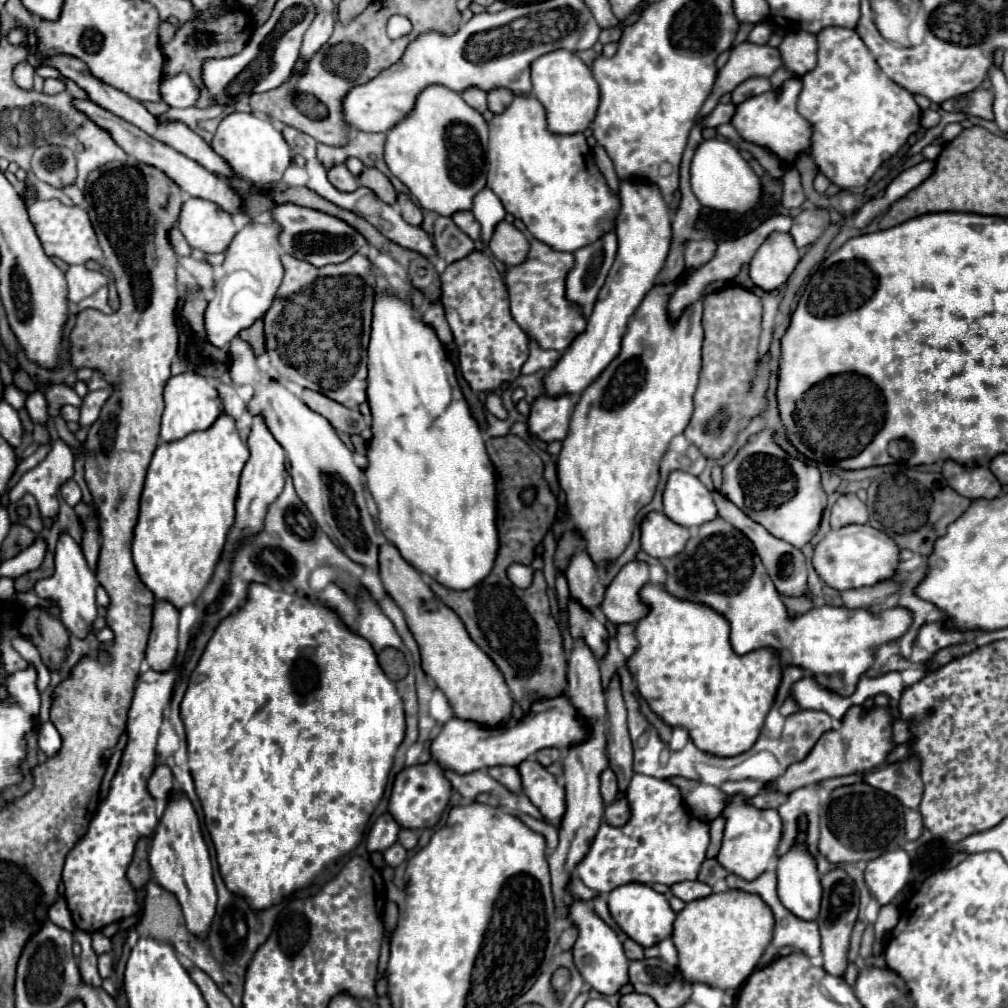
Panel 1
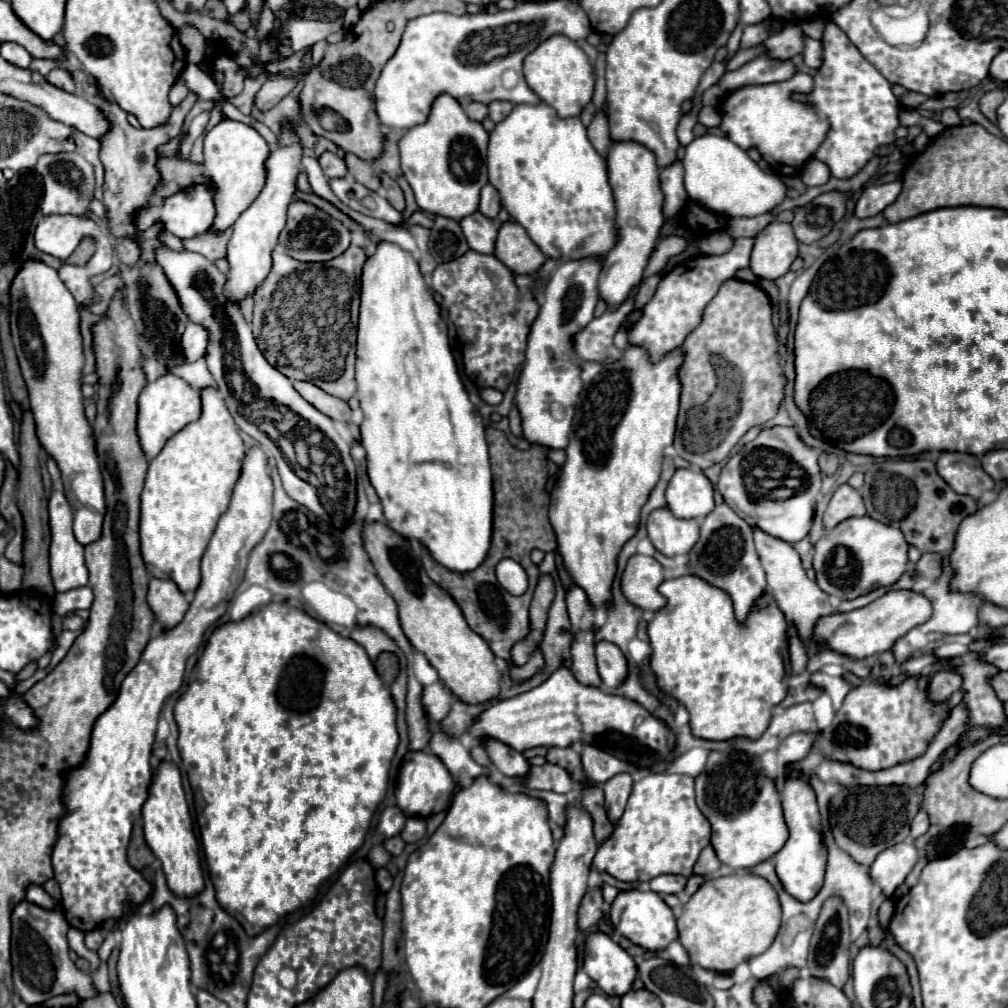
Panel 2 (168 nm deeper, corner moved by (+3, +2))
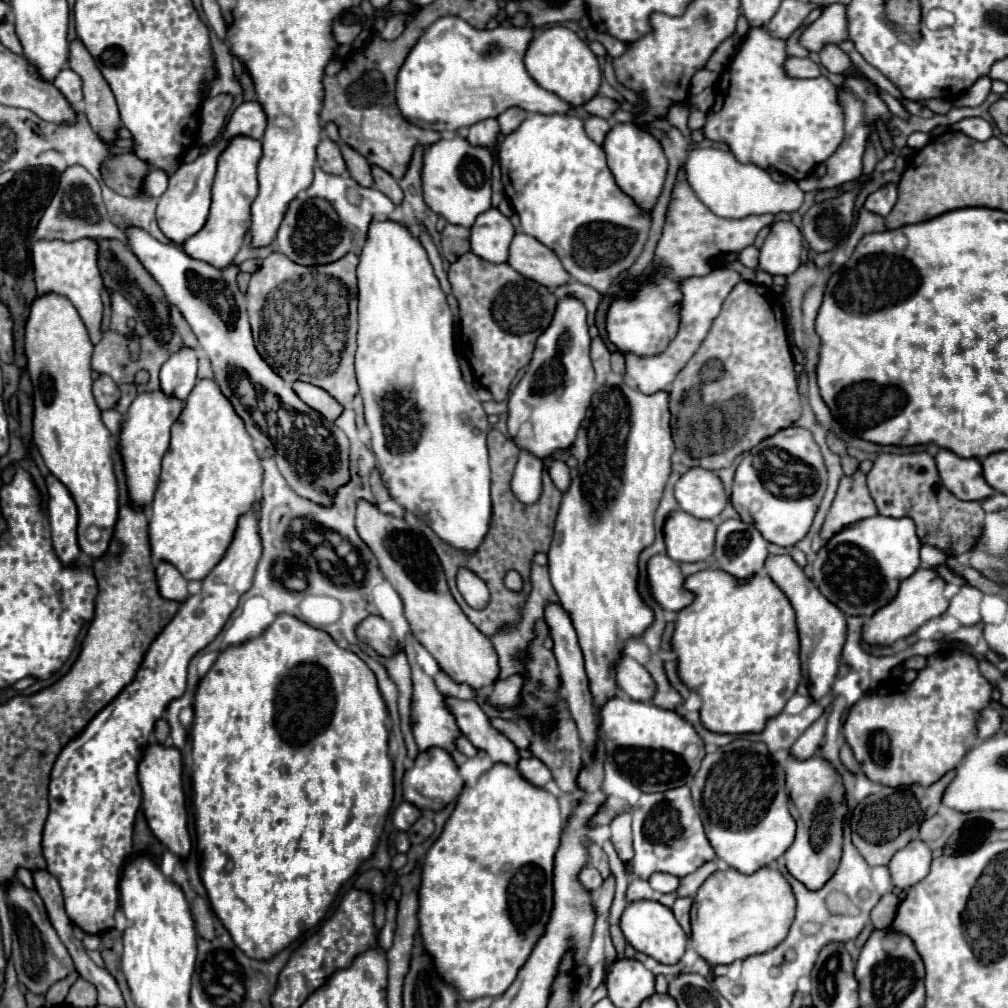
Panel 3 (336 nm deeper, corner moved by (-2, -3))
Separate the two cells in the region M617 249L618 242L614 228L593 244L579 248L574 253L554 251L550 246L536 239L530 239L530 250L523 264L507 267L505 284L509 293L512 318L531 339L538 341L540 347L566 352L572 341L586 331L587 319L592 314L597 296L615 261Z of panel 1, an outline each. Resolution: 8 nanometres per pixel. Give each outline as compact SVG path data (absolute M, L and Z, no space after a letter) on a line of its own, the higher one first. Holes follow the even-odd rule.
M615 229L602 238L579 248L574 255L574 266L565 282L565 298L578 306L585 319L590 317L597 296L608 277L618 249Z
M530 239L530 250L523 264L507 267L505 284L512 318L544 349L566 352L572 341L586 331L587 319L578 306L565 298L566 277L573 266L573 253L554 251L550 246Z

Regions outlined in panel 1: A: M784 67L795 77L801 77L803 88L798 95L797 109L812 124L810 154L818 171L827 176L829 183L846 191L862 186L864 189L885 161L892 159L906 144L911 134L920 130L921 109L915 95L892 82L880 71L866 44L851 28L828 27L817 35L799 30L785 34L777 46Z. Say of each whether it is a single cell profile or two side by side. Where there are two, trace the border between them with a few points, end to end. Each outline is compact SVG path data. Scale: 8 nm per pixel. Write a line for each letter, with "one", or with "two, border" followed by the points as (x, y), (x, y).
A: two, border (817, 35), (815, 66), (800, 76)

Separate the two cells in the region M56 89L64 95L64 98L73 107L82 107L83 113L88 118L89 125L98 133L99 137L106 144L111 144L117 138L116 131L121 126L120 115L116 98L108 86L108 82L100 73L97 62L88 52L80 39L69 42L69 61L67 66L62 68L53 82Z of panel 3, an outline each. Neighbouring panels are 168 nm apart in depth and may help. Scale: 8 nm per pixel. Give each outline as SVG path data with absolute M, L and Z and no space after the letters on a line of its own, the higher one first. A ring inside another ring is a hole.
M78 38L69 42L69 61L67 66L70 66L70 69L78 74L82 81L83 104L81 107L83 113L88 118L89 125L98 133L104 143L110 145L117 138L116 131L121 126L118 104L112 94L112 90L110 90L110 86L108 86L108 82L106 82L104 76L100 73L94 57L92 57L91 53L84 46L84 43Z
M65 66L53 82L56 89L64 95L64 98L73 107L83 104L83 86L78 74L74 73L70 66Z

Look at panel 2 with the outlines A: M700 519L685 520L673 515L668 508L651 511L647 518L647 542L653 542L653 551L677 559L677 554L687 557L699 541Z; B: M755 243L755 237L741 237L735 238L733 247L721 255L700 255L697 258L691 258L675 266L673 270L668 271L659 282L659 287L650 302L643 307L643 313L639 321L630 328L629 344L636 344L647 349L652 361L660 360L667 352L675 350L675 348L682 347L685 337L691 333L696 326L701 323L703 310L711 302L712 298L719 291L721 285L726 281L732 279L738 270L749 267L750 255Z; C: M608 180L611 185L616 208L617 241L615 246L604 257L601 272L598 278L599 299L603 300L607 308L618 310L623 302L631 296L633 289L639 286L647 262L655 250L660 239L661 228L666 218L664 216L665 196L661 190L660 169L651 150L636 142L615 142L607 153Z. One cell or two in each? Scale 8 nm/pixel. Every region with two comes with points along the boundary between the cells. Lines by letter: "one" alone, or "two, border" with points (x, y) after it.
A: one
B: one
C: one

